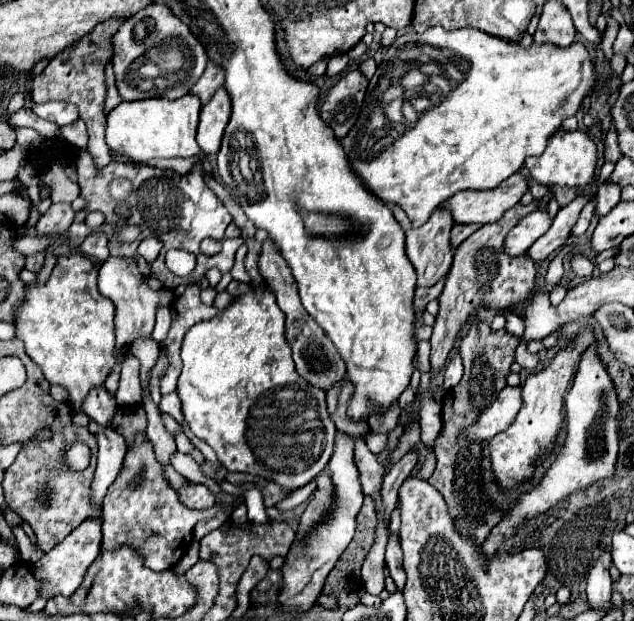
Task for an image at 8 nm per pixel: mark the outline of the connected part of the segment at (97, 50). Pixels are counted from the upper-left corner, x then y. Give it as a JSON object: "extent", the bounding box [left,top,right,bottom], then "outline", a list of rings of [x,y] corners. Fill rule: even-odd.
{"extent":[31,21,121,169],"outline":[[[121,21],[99,23],[87,37],[79,39],[75,45],[57,53],[51,59],[51,63],[45,67],[45,71],[33,79],[33,91],[31,91],[31,99],[35,103],[69,101],[69,103],[75,103],[79,107],[81,119],[87,123],[87,131],[89,131],[87,151],[99,169],[105,169],[111,163],[109,147],[105,143],[105,121],[107,121],[107,117],[103,113],[105,63],[111,61],[111,53],[113,53],[111,37],[117,33],[119,25],[121,25]]]}

